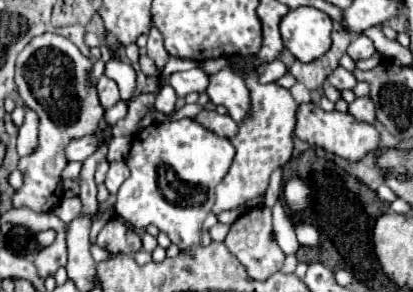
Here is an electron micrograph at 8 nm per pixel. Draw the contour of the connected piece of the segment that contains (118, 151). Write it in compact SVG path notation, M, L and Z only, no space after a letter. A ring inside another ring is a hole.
M123 136L113 138L113 140L109 142L109 154L107 154L107 162L121 160L121 158L123 158L123 156L129 152L129 148L131 148L131 140L129 140L129 138L123 138Z

